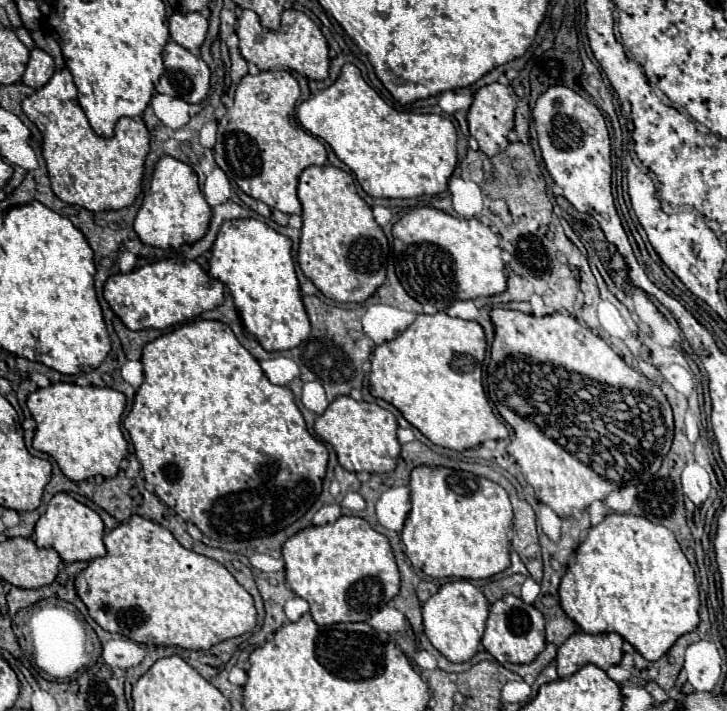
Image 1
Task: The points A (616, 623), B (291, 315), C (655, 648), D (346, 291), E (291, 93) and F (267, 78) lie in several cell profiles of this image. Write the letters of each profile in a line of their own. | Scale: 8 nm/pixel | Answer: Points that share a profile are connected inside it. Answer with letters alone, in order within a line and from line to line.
A C
B
D
E F

